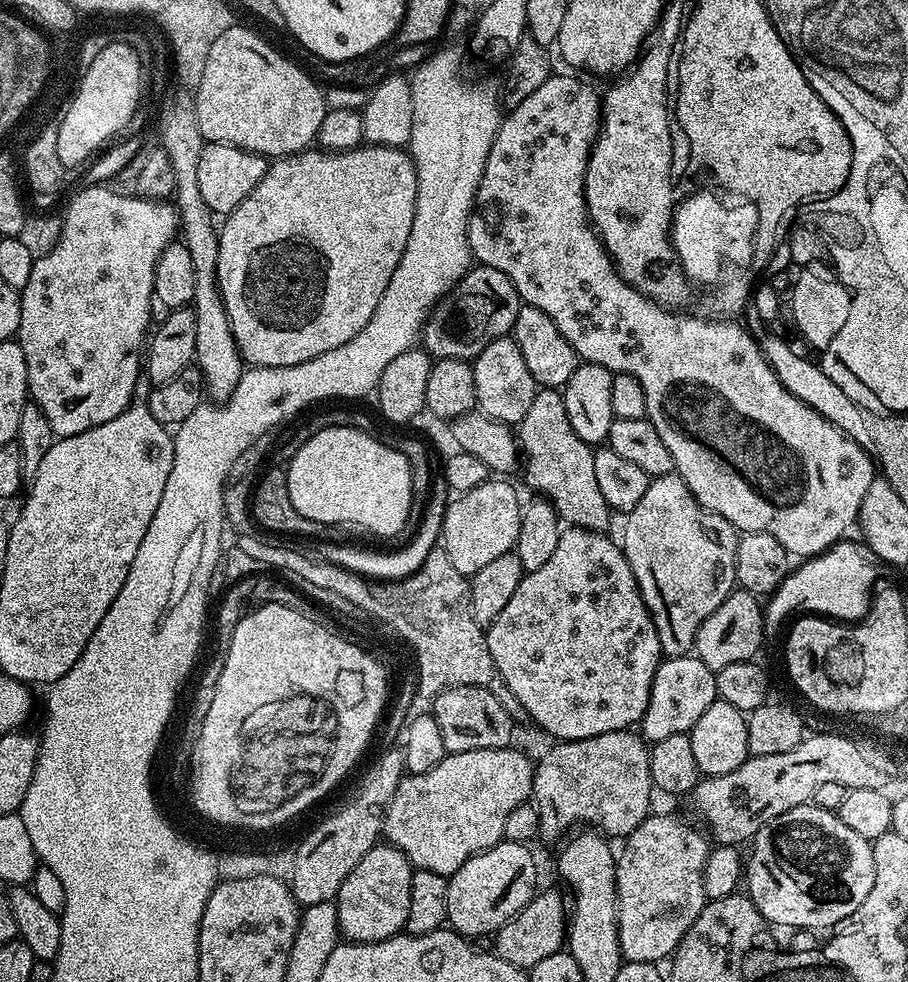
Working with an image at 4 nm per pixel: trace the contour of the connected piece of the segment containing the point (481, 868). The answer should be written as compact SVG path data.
M501 842L492 848L471 856L457 872L448 877L448 919L451 931L459 932L465 938L473 938L488 933L495 934L514 914L518 914L532 901L537 891L536 860L523 844Z

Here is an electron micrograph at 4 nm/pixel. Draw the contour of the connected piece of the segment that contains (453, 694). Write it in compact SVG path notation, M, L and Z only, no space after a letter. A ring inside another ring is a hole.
M454 686L438 693L431 704L430 714L438 722L438 730L442 730L445 753L507 748L513 743L513 718L490 690L478 686Z

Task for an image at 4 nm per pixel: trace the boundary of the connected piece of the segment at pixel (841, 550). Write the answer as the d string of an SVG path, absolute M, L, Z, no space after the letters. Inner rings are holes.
M838 542L825 553L803 561L797 571L788 574L765 603L765 631L782 630L784 620L794 613L823 615L842 622L856 622L867 615L877 583L877 565L869 557L864 558L854 545L844 543Z

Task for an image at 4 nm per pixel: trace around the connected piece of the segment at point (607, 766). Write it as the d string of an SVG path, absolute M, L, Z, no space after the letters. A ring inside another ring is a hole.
M636 730L598 734L585 740L565 740L553 743L553 748L534 764L531 799L540 812L539 839L559 841L569 830L587 826L599 830L605 837L626 838L649 816L654 797L650 778L649 741Z

